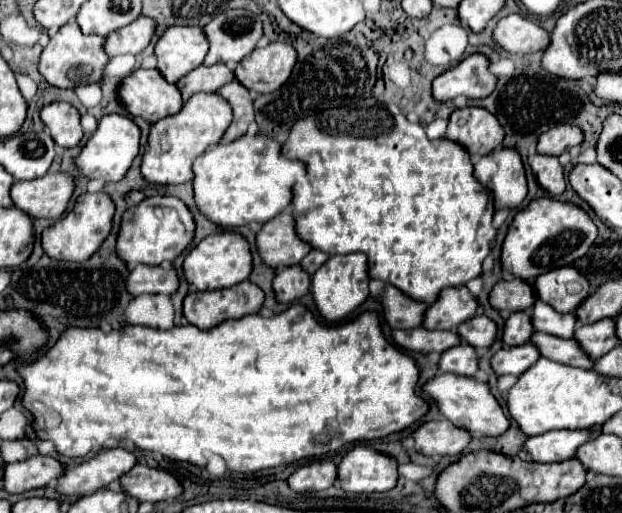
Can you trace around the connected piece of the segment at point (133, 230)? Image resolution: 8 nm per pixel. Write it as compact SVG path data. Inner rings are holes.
M152 196L144 198L140 204L128 208L122 214L120 230L116 238L116 254L128 264L148 264L160 266L172 262L194 238L194 218L186 204L174 196Z

